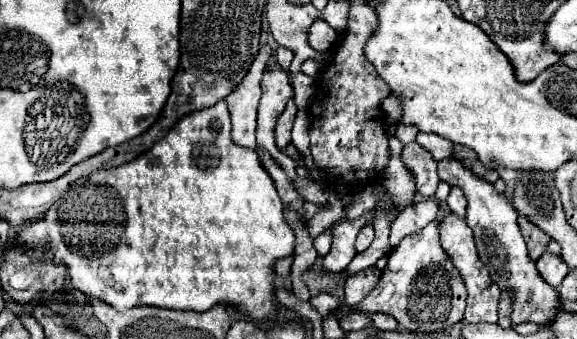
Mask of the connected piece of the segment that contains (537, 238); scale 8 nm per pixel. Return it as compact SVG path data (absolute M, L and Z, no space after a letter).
M524 215L518 217L518 227L520 227L522 235L524 235L526 245L528 245L528 255L530 255L530 259L536 261L536 259L544 253L544 249L548 247L550 237L548 237L542 229L536 229L536 225L532 225Z

